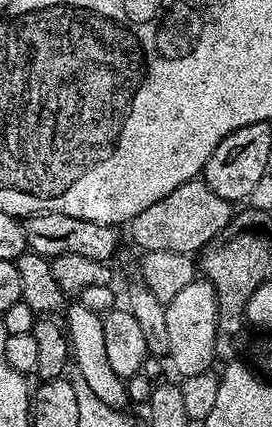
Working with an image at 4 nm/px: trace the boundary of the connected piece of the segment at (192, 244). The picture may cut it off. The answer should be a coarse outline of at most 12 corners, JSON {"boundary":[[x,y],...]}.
{"boundary":[[204,179],[135,214],[142,253],[197,254],[235,215]]}

